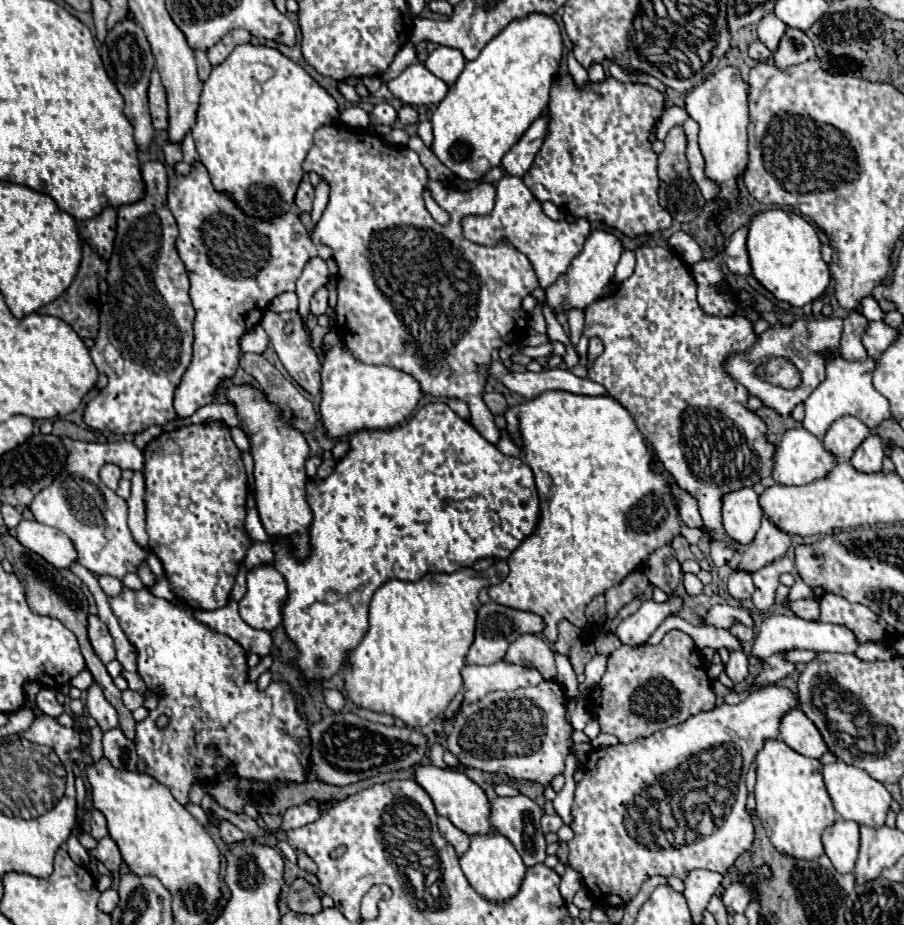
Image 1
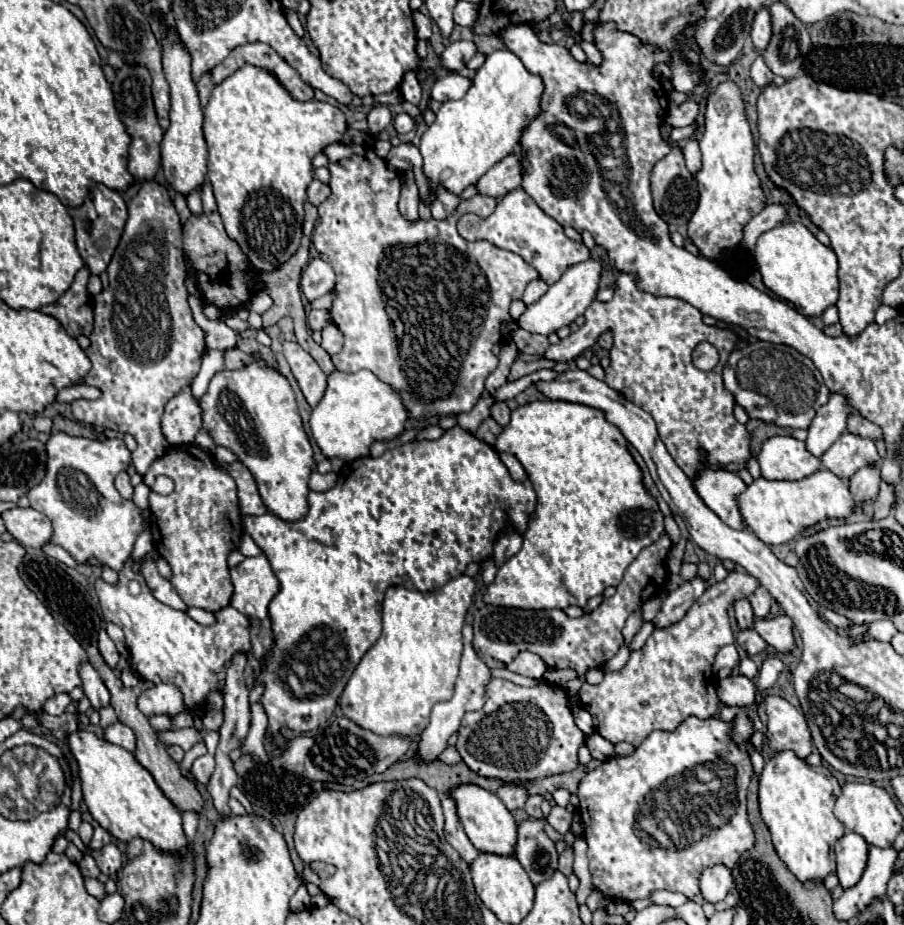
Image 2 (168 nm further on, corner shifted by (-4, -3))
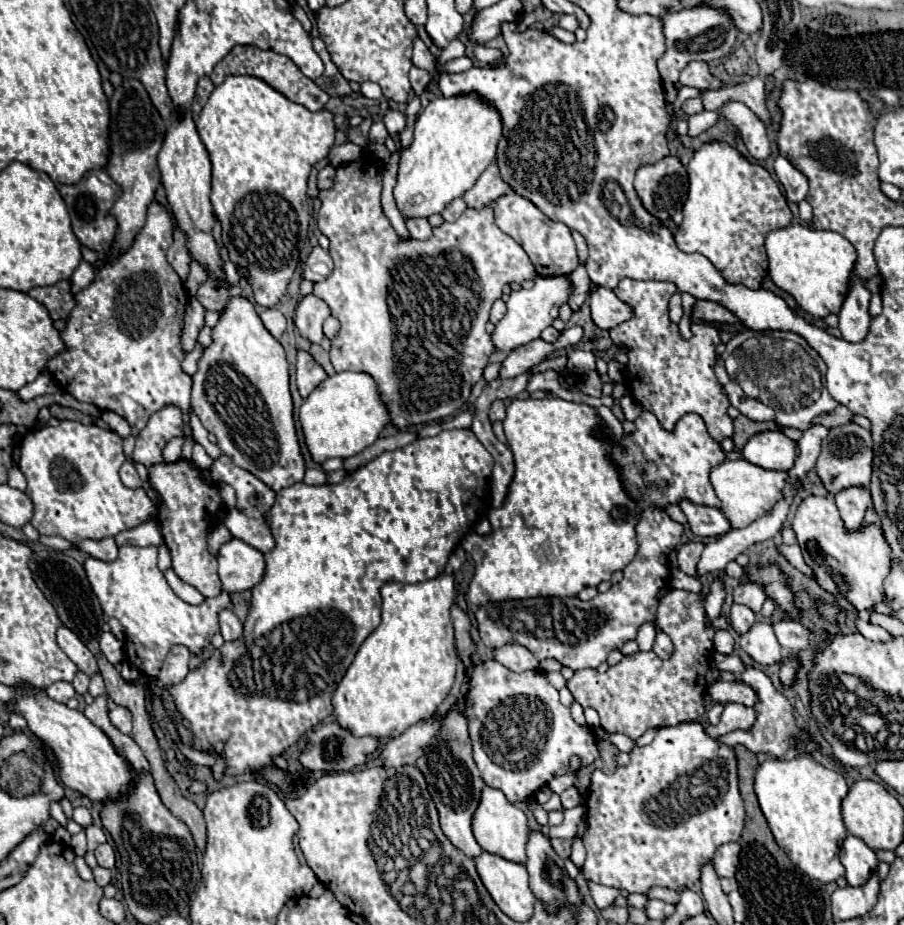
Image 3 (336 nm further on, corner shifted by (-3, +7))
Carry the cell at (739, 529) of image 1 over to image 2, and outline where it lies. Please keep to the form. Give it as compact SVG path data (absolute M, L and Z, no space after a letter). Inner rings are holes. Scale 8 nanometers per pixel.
M702 469L700 477L694 479L694 487L702 501L732 529L746 529L744 519L738 509L738 495L744 493L746 483L734 475L724 473L722 469Z

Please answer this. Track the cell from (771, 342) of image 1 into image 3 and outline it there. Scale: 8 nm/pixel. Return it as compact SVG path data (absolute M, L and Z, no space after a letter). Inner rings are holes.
M743 331L735 335L729 343L725 353L717 359L715 375L723 385L729 401L733 407L741 411L741 415L749 417L751 421L775 421L779 427L795 427L805 431L813 417L833 411L839 403L831 399L823 385L823 377L819 371L819 357L813 349L807 347L805 339L791 331Z

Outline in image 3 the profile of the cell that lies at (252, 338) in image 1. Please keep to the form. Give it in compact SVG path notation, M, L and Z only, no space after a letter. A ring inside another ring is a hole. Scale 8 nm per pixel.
M265 309L265 311L261 313L261 319L263 319L267 331L269 331L275 339L279 339L279 337L283 335L283 331L285 331L285 317L283 317L283 313L281 313L279 309Z

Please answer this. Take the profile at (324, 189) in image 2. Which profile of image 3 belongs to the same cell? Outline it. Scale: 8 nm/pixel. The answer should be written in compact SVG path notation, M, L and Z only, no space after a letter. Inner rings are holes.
M327 165L319 171L317 175L317 185L319 189L331 189L333 187L333 179L335 179L335 167L333 165Z

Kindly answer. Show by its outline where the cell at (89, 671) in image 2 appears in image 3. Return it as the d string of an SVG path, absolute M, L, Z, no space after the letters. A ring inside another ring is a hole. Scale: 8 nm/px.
M61 625L57 629L57 645L65 651L65 655L87 675L93 675L97 673L97 663L95 663L95 657L93 653L81 643L81 639L71 631L67 629L65 625Z

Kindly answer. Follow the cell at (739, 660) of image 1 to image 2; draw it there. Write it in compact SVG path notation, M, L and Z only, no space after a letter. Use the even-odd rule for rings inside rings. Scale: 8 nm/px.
M730 675L718 683L718 697L724 705L738 705L746 707L754 703L756 687L754 683L744 675Z

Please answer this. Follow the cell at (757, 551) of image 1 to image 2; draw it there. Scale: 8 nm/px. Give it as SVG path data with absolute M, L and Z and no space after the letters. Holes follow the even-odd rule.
M730 571L730 575L724 581L708 587L704 591L704 595L694 601L694 605L690 607L690 611L686 613L686 617L682 621L678 621L666 629L656 629L648 637L648 641L644 643L642 649L630 653L628 663L620 671L606 673L604 681L600 685L584 683L580 689L580 705L592 715L596 733L600 733L610 743L628 741L634 747L638 747L648 733L652 733L656 729L672 731L690 715L700 717L700 719L708 719L708 717L716 715L716 711L720 707L720 699L716 695L716 675L712 673L712 663L714 663L714 657L720 647L734 643L734 635L728 627L730 623L728 623L726 611L736 599L752 595L758 585L760 585L758 577L750 575L748 571Z

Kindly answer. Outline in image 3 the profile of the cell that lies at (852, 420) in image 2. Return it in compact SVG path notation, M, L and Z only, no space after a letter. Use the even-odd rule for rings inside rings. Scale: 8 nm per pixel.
M837 405L831 413L823 413L823 415L815 417L813 423L819 423L819 425L825 425L827 429L831 429L831 427L839 427L839 425L851 421L851 415L853 415L853 413L851 413L847 407Z

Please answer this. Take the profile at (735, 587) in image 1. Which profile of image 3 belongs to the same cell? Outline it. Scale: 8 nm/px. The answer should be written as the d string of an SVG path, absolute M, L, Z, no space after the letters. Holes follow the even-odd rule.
M737 603L731 607L731 627L739 635L747 633L753 623L755 623L755 613L749 607L743 607L743 605L737 605Z

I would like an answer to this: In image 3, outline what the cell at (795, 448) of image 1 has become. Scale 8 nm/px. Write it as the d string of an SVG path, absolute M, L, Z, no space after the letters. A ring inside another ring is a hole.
M765 431L753 435L743 447L743 459L773 471L789 471L795 463L795 455L795 441L785 437L783 431Z

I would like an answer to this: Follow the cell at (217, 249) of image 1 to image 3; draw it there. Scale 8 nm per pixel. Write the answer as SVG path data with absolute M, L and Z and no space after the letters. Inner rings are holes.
M165 407L151 415L139 431L133 459L145 467L163 463L163 449L173 437L183 437L183 415L177 407Z

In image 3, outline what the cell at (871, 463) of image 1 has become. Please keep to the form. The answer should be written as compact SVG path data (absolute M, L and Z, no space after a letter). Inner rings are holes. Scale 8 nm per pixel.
M849 487L847 491L835 495L835 503L845 529L851 533L861 527L865 509L871 505L871 493L863 487Z

